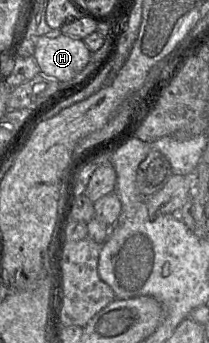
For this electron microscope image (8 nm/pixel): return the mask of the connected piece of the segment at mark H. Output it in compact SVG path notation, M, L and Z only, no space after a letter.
M67 35L38 38L33 57L40 73L63 84L71 83L88 64L92 52L83 39Z

